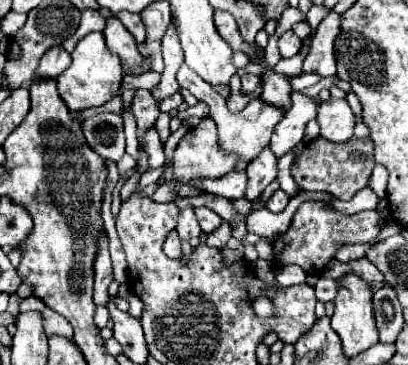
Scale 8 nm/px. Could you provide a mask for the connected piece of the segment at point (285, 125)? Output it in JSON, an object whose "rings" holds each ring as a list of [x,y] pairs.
{"rings":[[[293,91],[291,93],[291,107],[289,107],[285,117],[279,121],[279,125],[273,131],[273,137],[271,137],[271,143],[269,143],[271,151],[277,157],[281,157],[291,147],[301,143],[303,129],[311,119],[315,119],[315,115],[317,115],[315,99],[309,97],[309,95]]]}

